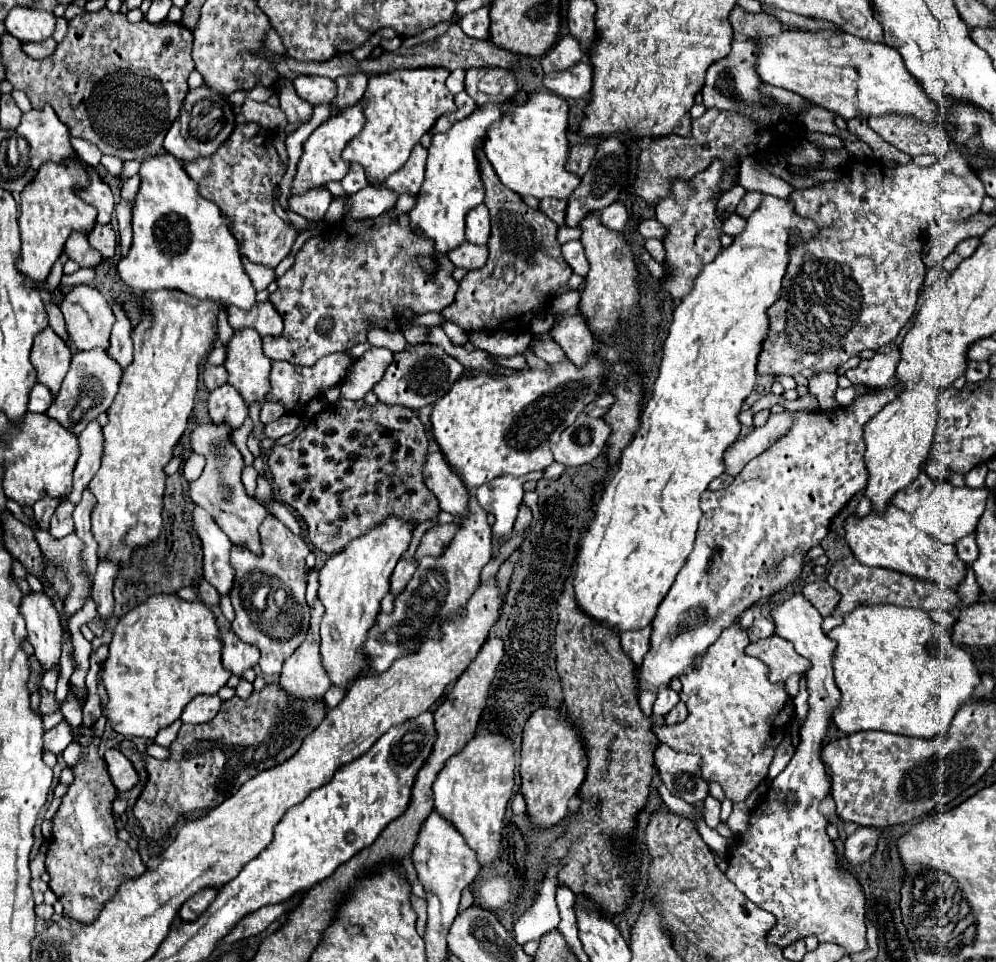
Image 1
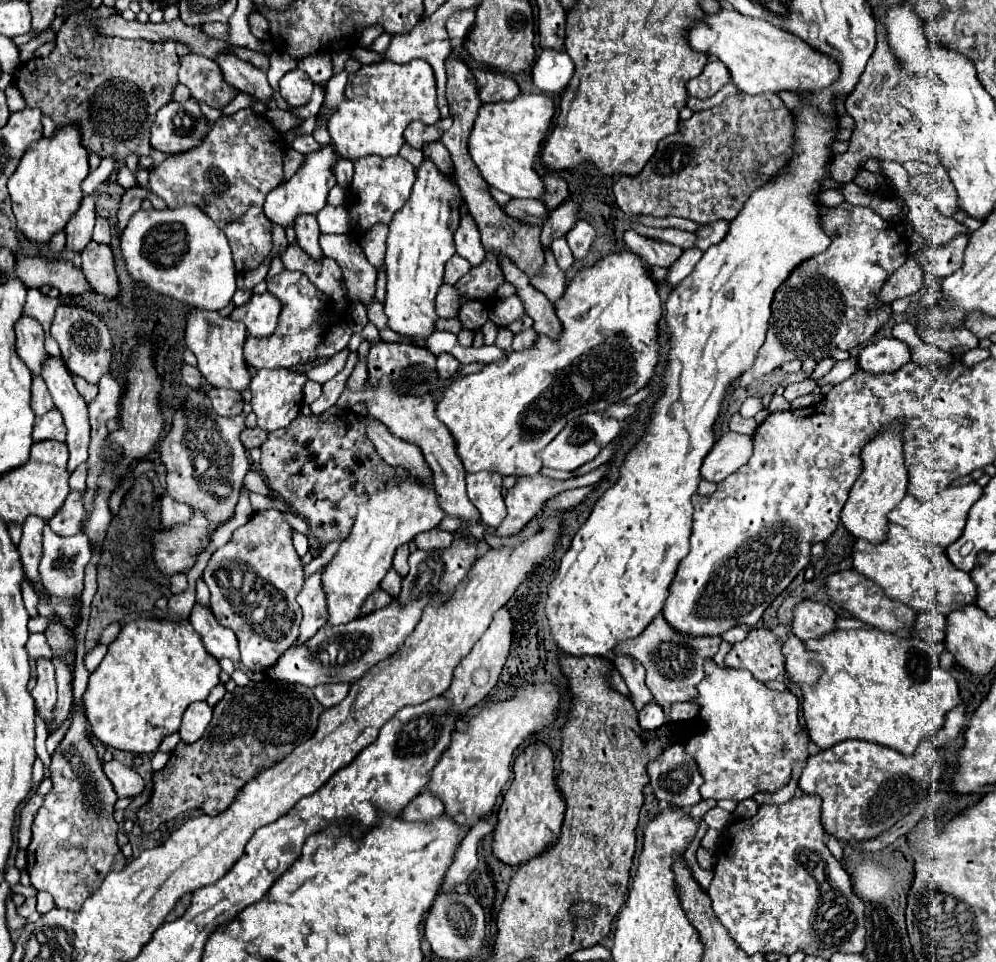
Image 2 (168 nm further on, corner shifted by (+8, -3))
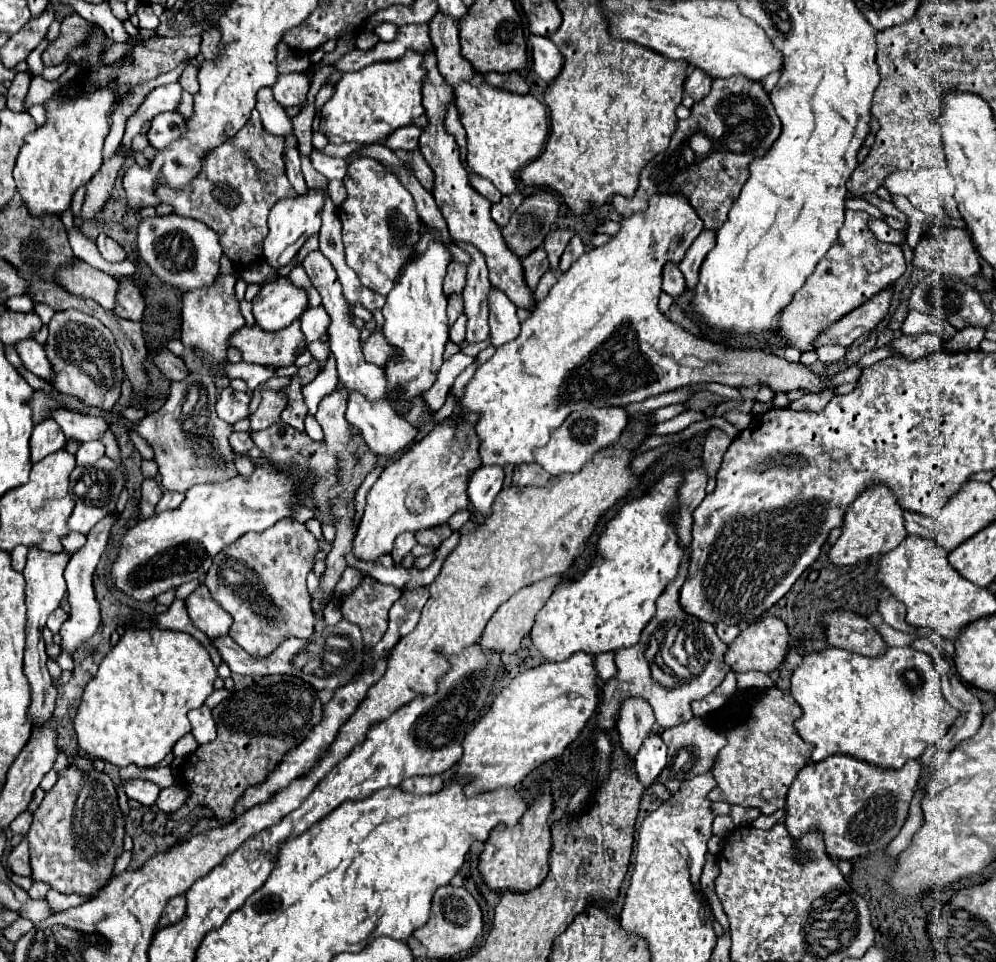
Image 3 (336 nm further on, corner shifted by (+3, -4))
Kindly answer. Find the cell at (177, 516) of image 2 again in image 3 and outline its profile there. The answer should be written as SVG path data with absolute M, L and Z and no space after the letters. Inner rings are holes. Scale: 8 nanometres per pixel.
M164 491L164 497L160 499L160 503L156 505L156 513L164 513L164 511L170 511L178 505L182 505L184 501L184 493L172 493L172 491Z

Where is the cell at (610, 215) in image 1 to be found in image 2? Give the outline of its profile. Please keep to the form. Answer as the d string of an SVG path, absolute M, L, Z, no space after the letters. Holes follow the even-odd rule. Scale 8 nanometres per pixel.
M579 220L579 222L567 232L565 238L567 238L567 244L569 244L571 252L573 252L573 258L575 258L575 260L581 260L581 258L585 258L587 252L589 252L589 246L591 246L591 242L593 242L593 238L595 238L595 228L591 228L589 222Z

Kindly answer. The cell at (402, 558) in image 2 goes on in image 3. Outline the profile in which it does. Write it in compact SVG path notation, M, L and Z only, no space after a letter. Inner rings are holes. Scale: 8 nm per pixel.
M402 533L402 535L398 535L398 539L396 539L396 543L394 543L394 553L392 553L394 563L400 565L402 559L412 551L414 545L416 545L416 539L414 539L412 533Z

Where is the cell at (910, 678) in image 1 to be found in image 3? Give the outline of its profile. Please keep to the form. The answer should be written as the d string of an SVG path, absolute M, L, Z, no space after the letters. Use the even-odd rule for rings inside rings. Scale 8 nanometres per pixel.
M838 647L804 655L802 665L792 675L792 695L802 707L796 731L804 741L814 745L814 761L822 761L834 753L846 753L886 769L900 769L908 759L918 759L928 745L938 743L958 717L958 709L946 701L940 689L932 657L912 647L888 647L884 655L872 659Z

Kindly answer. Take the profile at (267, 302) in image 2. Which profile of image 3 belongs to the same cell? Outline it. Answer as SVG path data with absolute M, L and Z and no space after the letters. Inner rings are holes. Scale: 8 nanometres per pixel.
M278 279L266 283L252 301L256 325L264 331L280 331L300 317L308 307L308 295L304 289L290 283L290 279Z

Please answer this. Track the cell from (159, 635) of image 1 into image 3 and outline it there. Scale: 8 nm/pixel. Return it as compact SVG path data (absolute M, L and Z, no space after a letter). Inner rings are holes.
M128 629L118 645L102 659L98 673L86 685L82 701L78 705L78 715L74 719L74 729L78 735L80 749L88 751L98 759L110 761L118 767L130 763L138 767L152 767L160 763L174 747L174 743L190 733L188 711L202 707L206 697L214 691L214 681L218 669L212 663L208 651L188 633L162 631L162 629Z

